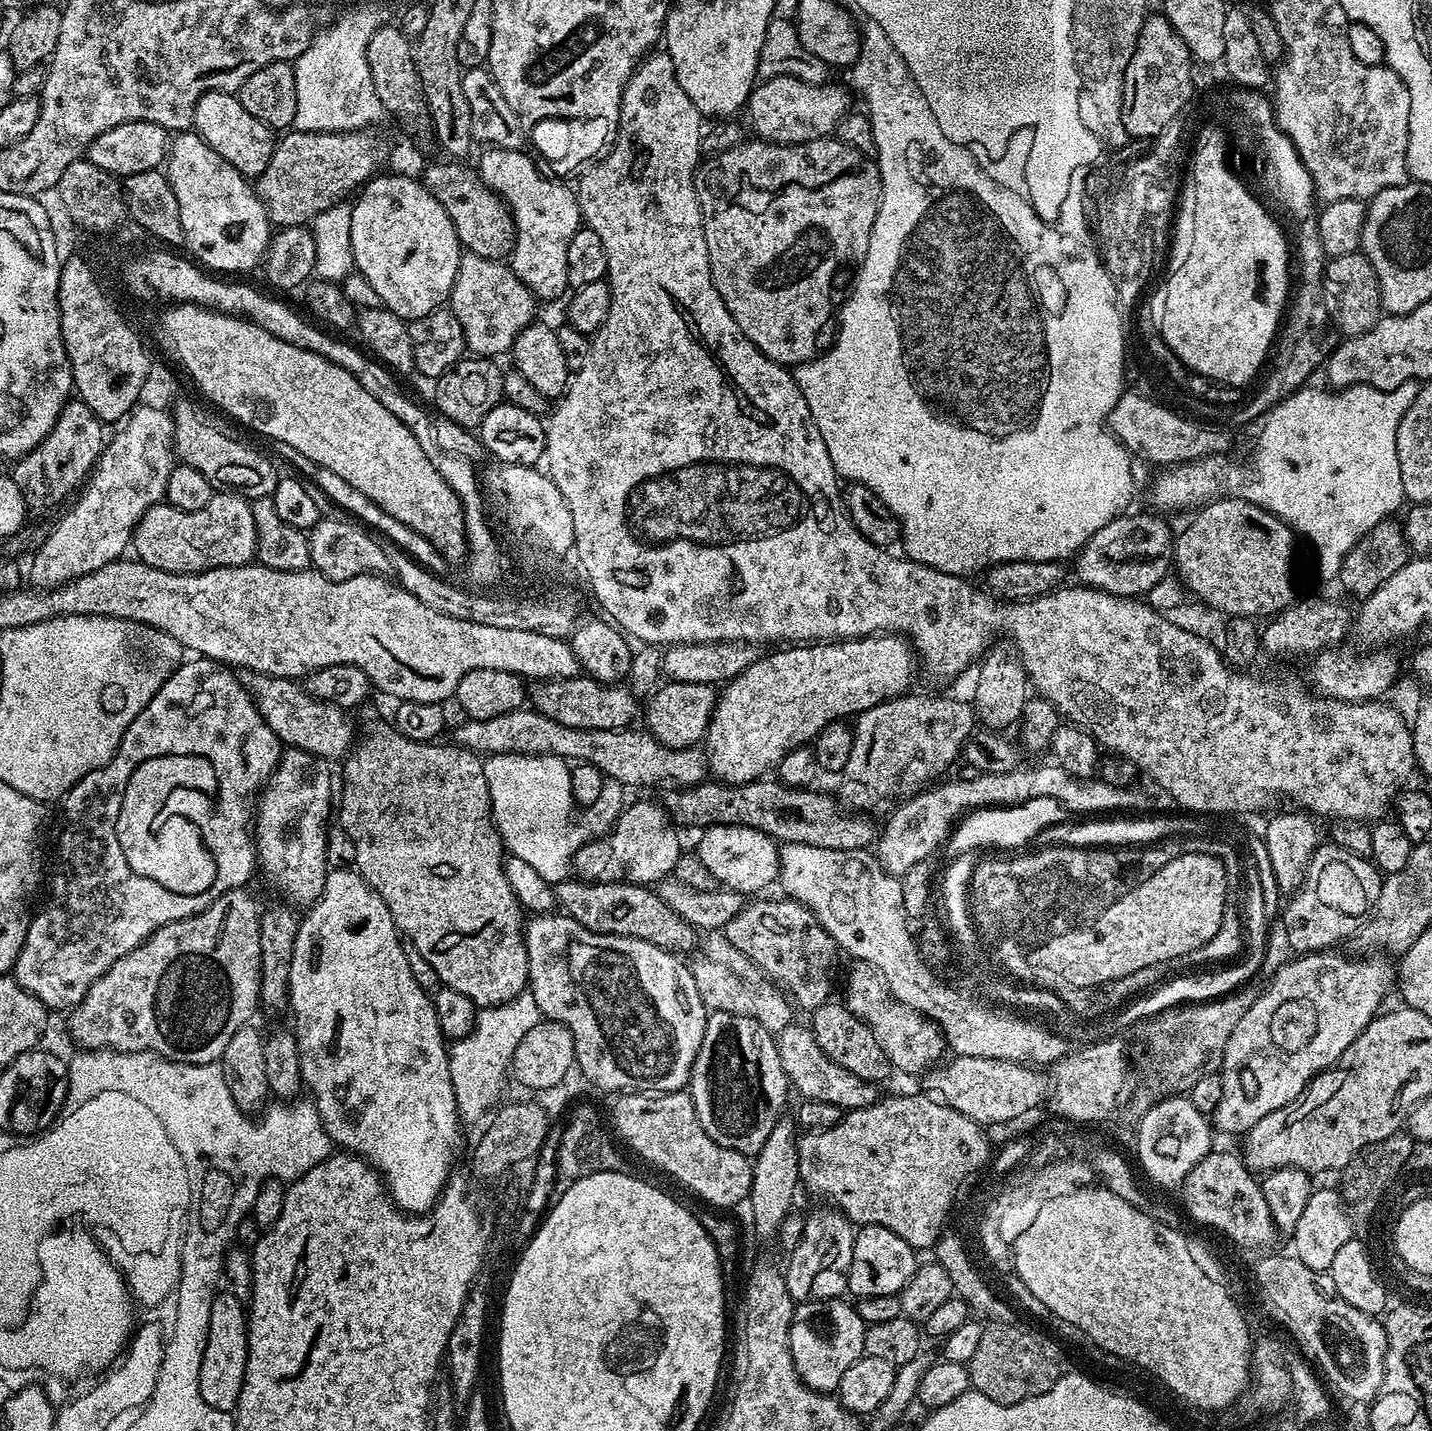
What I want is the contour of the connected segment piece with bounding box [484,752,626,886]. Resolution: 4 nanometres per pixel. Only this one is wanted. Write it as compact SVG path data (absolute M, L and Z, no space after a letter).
M497 752L484 760L484 773L500 843L511 855L534 866L534 870L553 886L559 880L569 879L577 850L588 841L612 831L626 807L625 785L610 779L605 779L602 798L598 798L598 802L587 806L577 804L570 790L572 770L569 761L559 756Z

